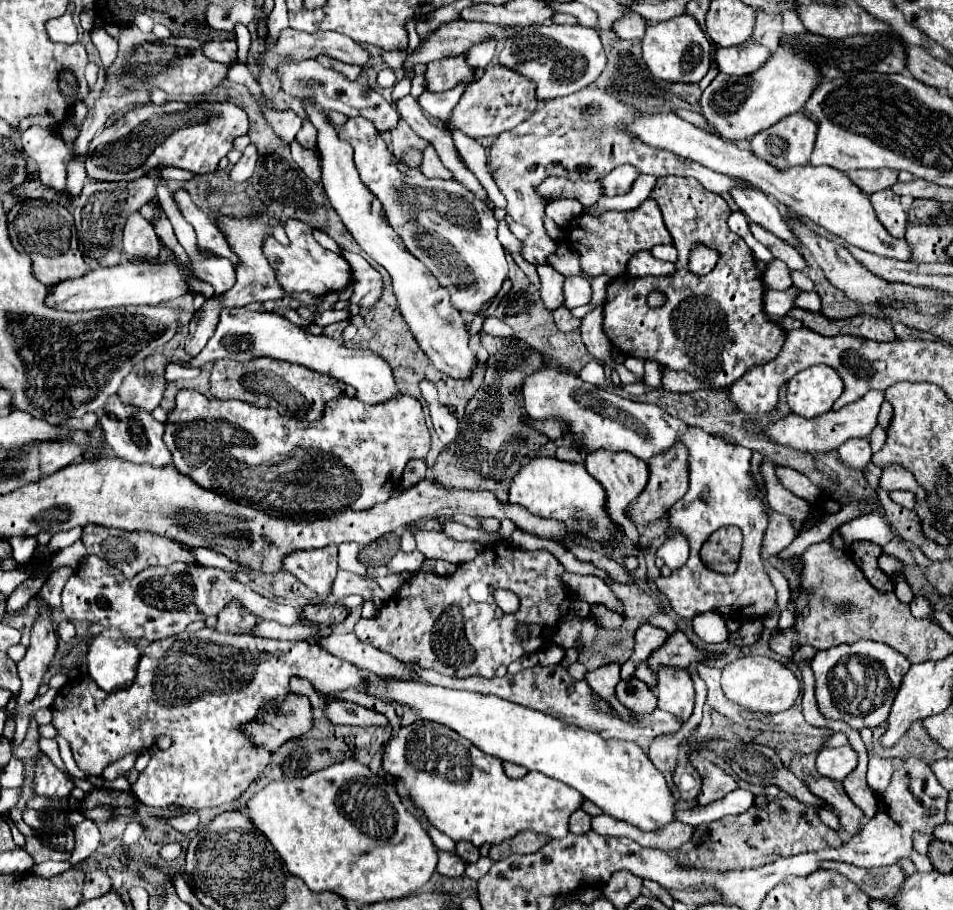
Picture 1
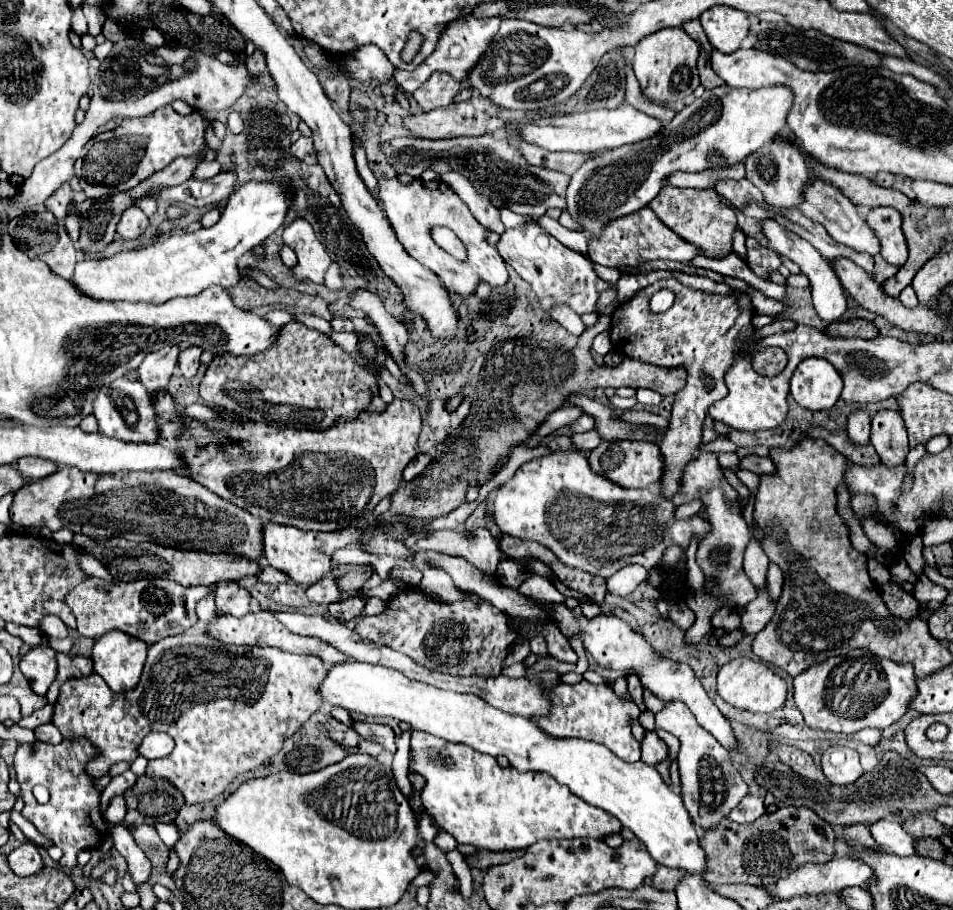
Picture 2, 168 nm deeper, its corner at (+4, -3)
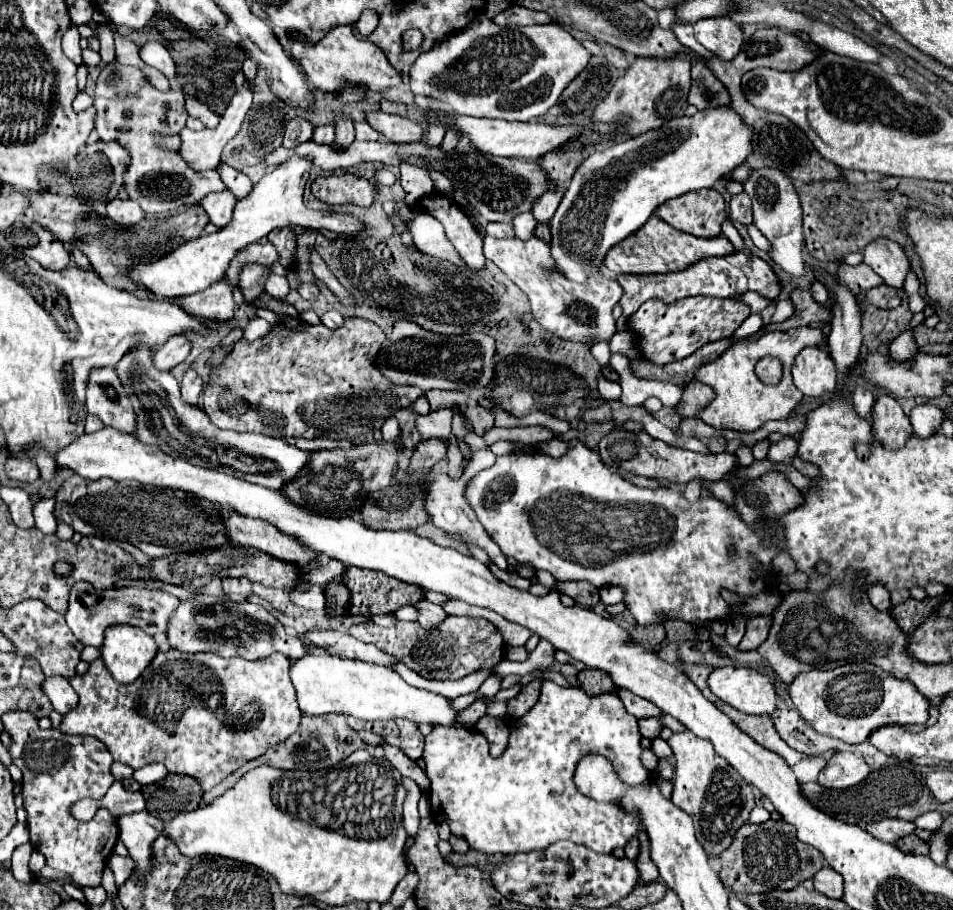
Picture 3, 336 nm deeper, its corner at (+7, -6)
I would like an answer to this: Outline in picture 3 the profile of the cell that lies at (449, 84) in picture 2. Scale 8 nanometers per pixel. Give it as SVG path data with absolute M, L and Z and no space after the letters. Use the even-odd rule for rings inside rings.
M432 123L432 127L428 127L428 135L426 135L426 143L428 147L438 147L444 139L444 129L442 127L436 127L436 123Z

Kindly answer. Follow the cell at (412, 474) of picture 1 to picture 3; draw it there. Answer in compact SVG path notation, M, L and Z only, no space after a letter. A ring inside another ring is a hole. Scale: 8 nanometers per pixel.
M422 439L414 449L408 471L430 469L438 461L442 461L444 457L446 457L446 443L444 441L440 441L440 439Z

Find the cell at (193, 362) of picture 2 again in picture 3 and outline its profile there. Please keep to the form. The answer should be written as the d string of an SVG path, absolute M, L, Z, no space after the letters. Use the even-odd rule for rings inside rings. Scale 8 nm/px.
M188 369L184 379L182 379L182 399L192 405L198 407L198 397L202 391L202 379L198 377L198 373L194 369Z

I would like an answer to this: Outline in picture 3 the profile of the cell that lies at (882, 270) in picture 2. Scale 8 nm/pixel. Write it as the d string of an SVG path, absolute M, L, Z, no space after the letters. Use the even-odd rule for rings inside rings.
M842 263L836 279L838 279L840 285L844 283L844 287L848 287L854 295L858 295L860 291L868 291L868 289L884 283L866 263L860 263L856 267L850 267L850 265Z

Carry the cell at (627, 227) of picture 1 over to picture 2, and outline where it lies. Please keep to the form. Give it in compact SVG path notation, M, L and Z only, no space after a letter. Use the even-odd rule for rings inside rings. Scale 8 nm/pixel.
M641 208L639 212L633 212L631 216L621 216L617 220L611 220L603 230L599 238L589 238L589 258L597 264L603 266L639 266L647 260L659 260L659 258L667 258L667 260L675 260L675 262L683 262L687 264L691 258L695 258L699 252L699 248L691 248L691 244L687 244L683 238L675 236L675 232L671 232L657 216L651 208Z

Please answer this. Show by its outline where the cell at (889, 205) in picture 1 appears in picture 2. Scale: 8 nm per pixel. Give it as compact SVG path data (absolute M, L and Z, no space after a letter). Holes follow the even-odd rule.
M889 206L871 208L867 214L867 224L873 228L881 242L881 256L895 266L907 260L907 242L901 232L901 214Z

